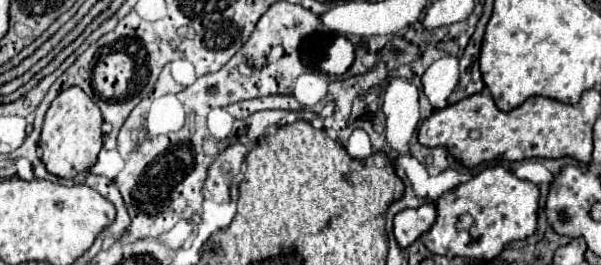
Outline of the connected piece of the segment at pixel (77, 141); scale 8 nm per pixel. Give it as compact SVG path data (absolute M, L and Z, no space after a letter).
M77 86L63 90L49 106L43 122L41 132L41 150L43 150L43 164L49 174L71 180L75 174L87 172L95 162L97 154L103 146L103 132L101 132L103 116L99 106Z

